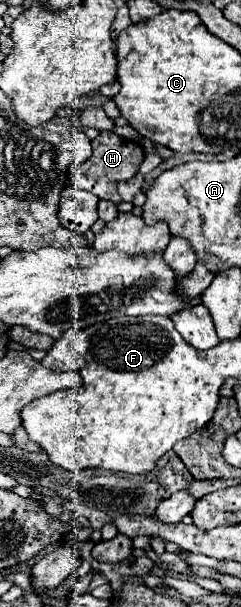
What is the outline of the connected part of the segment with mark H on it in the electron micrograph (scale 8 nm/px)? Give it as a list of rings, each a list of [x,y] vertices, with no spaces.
[[[100,132],[92,140],[92,156],[86,162],[70,168],[70,184],[76,188],[82,188],[82,190],[88,190],[102,200],[120,204],[122,198],[116,190],[116,184],[122,180],[130,180],[138,172],[142,160],[144,160],[144,150],[136,142],[120,138],[114,132]]]

